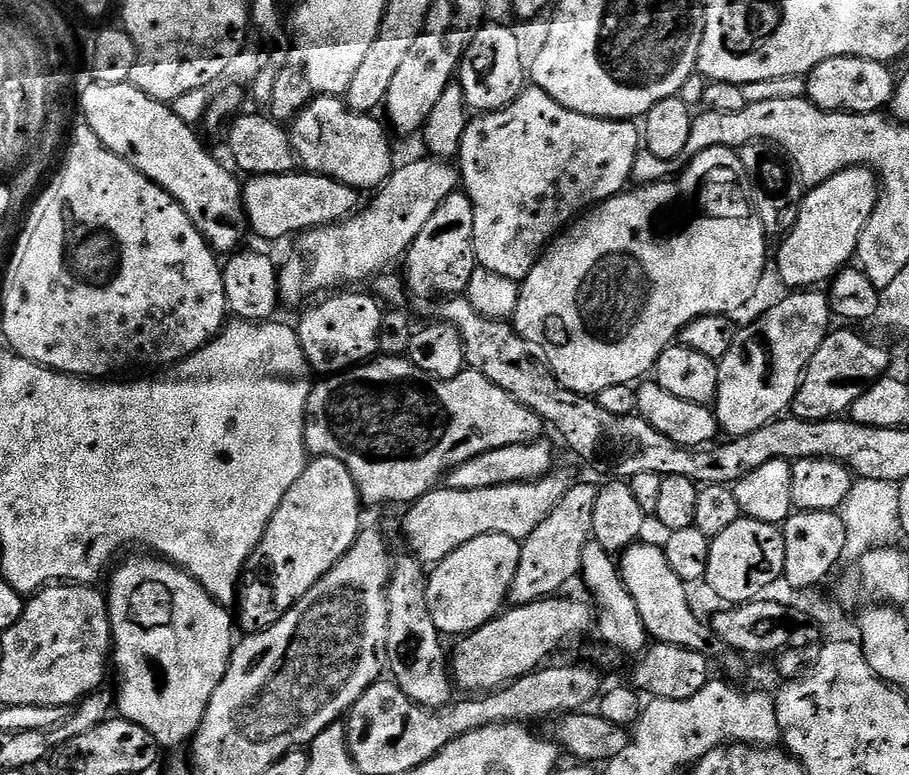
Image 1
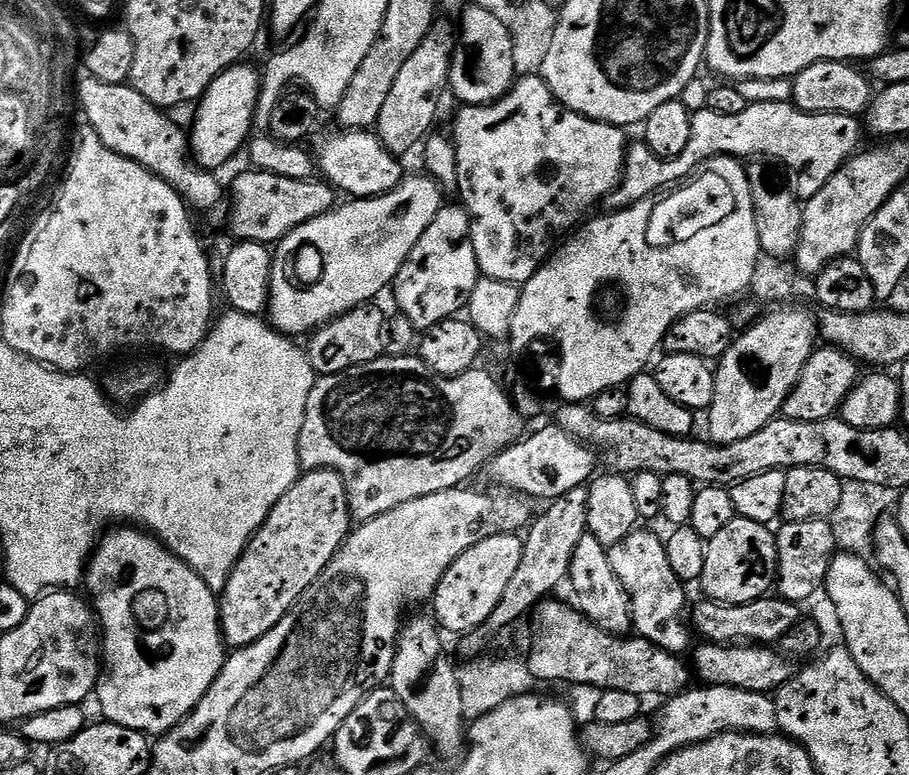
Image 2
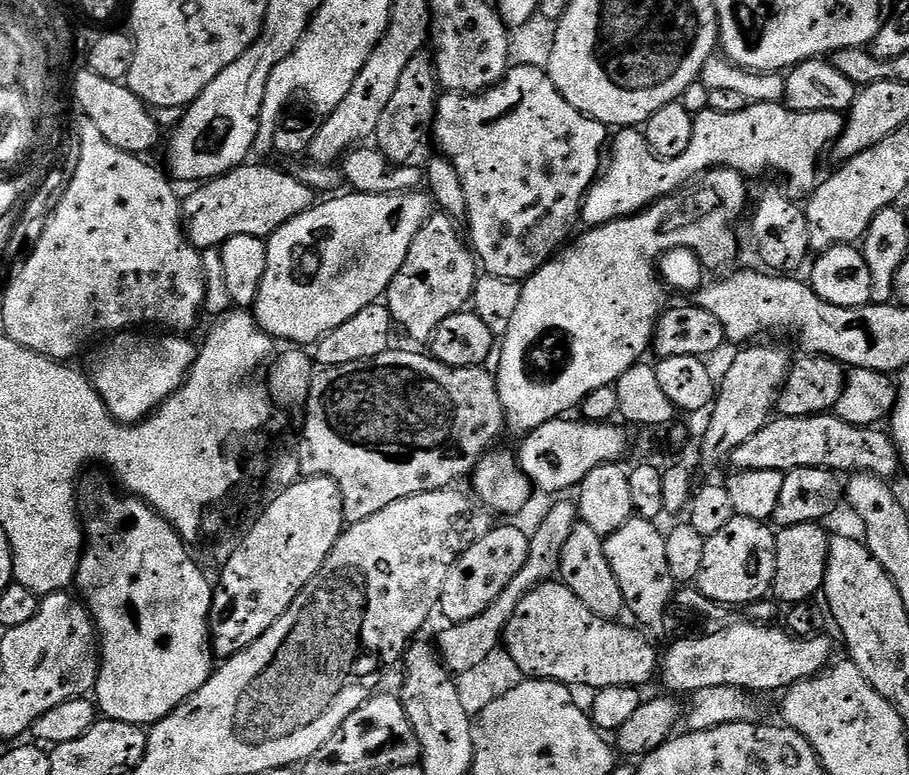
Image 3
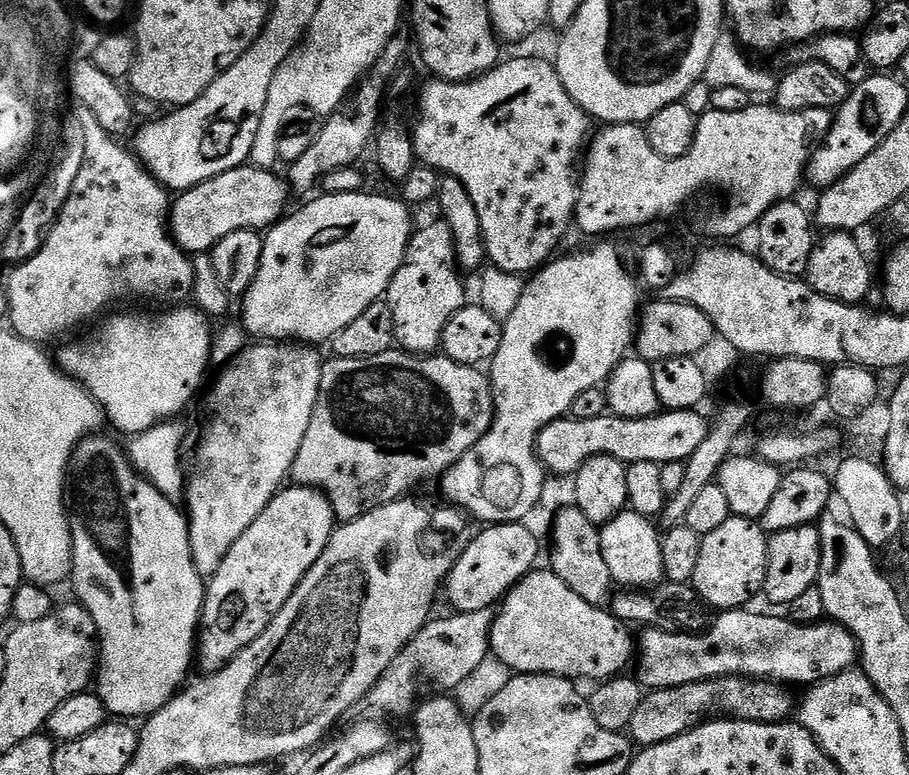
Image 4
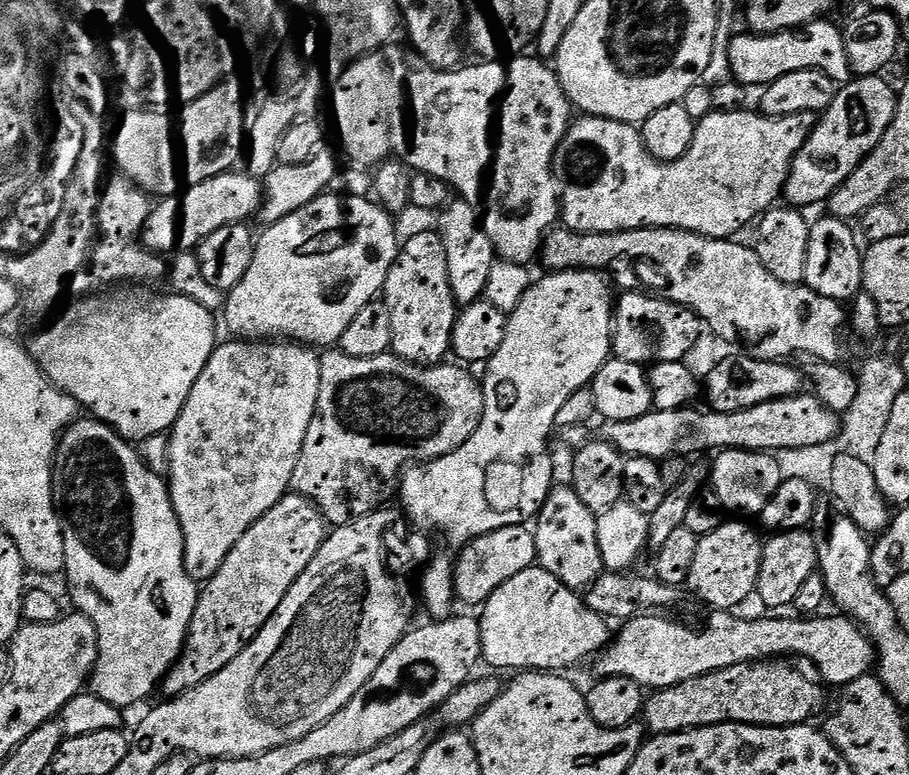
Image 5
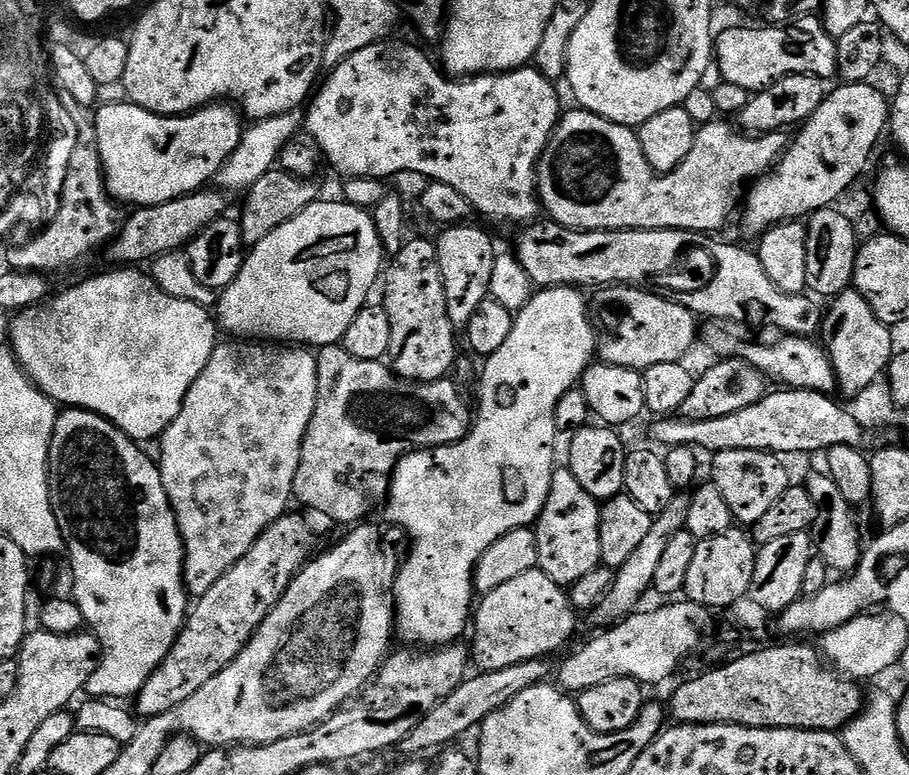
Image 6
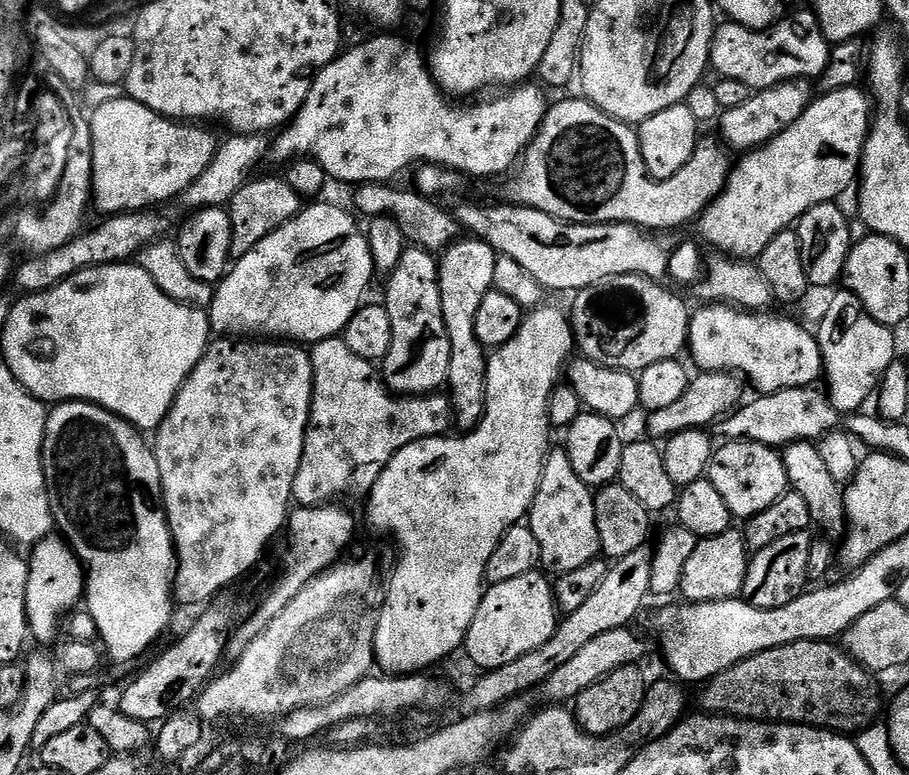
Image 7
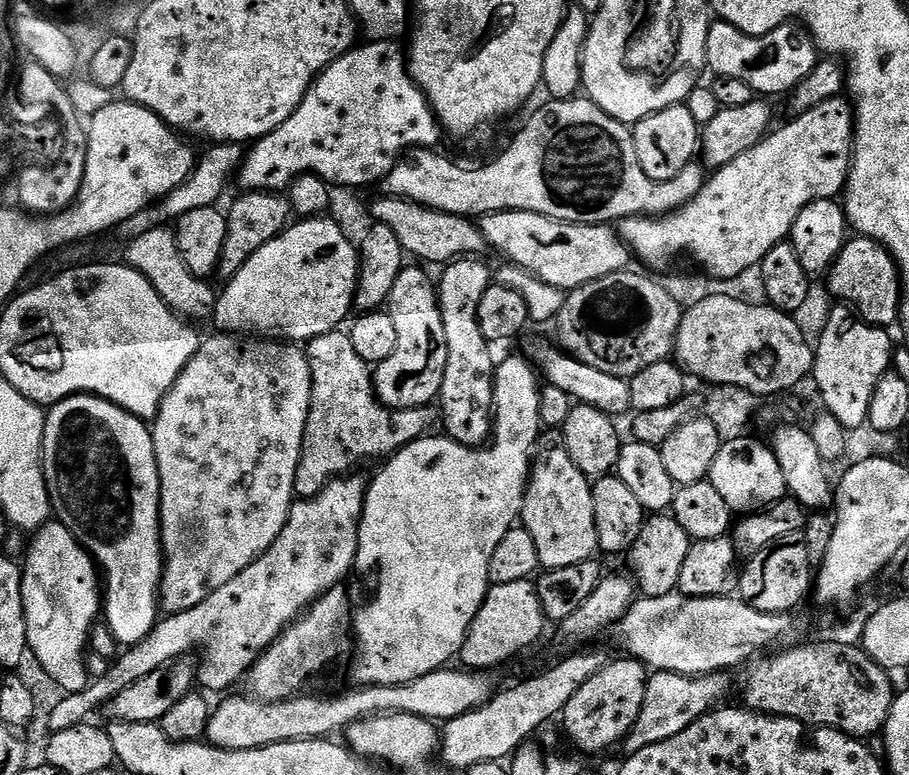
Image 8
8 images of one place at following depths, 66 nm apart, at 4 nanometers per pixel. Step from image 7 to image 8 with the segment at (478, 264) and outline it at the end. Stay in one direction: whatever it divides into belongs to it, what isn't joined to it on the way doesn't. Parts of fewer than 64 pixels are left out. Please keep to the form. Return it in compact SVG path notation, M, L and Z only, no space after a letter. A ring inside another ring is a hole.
M480 258L453 260L438 276L438 295L442 310L442 327L446 330L446 374L438 397L444 415L443 431L467 448L478 448L488 443L494 423L494 373L497 361L492 360L493 345L478 326L478 306L482 294L493 283L494 272Z

